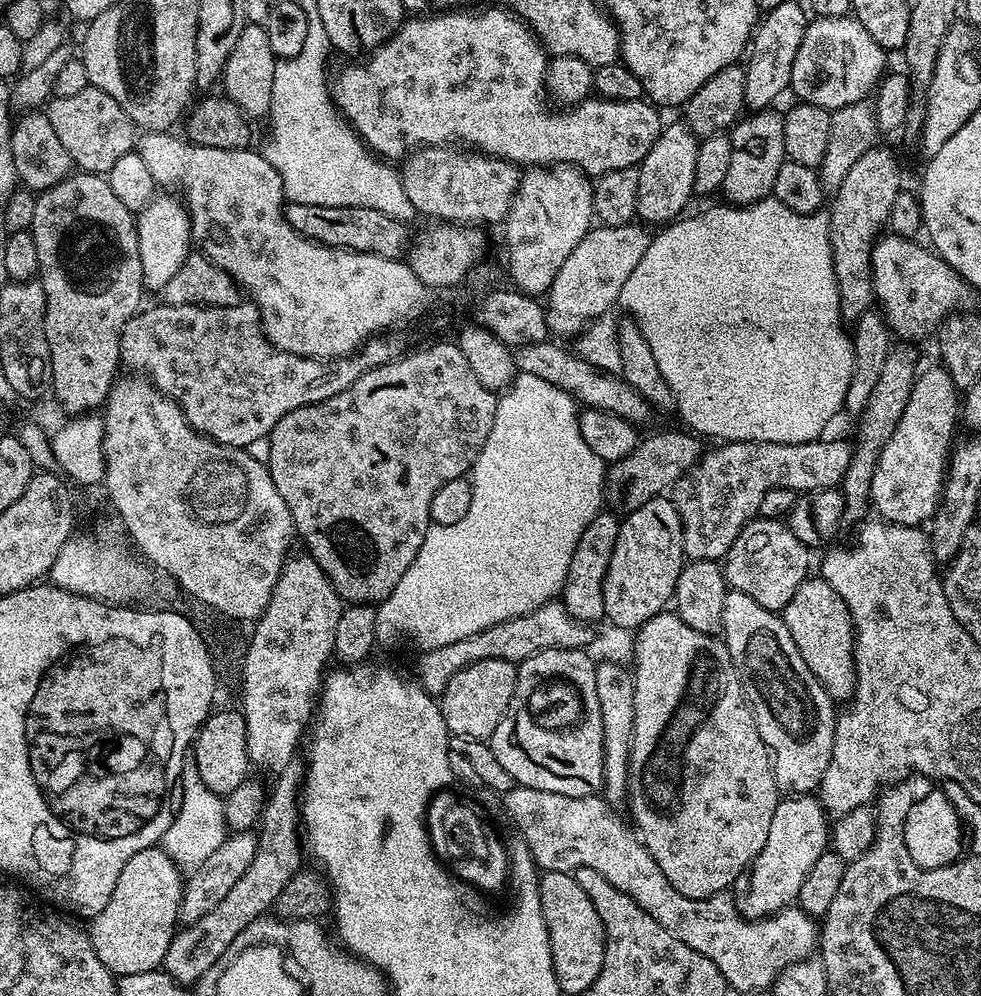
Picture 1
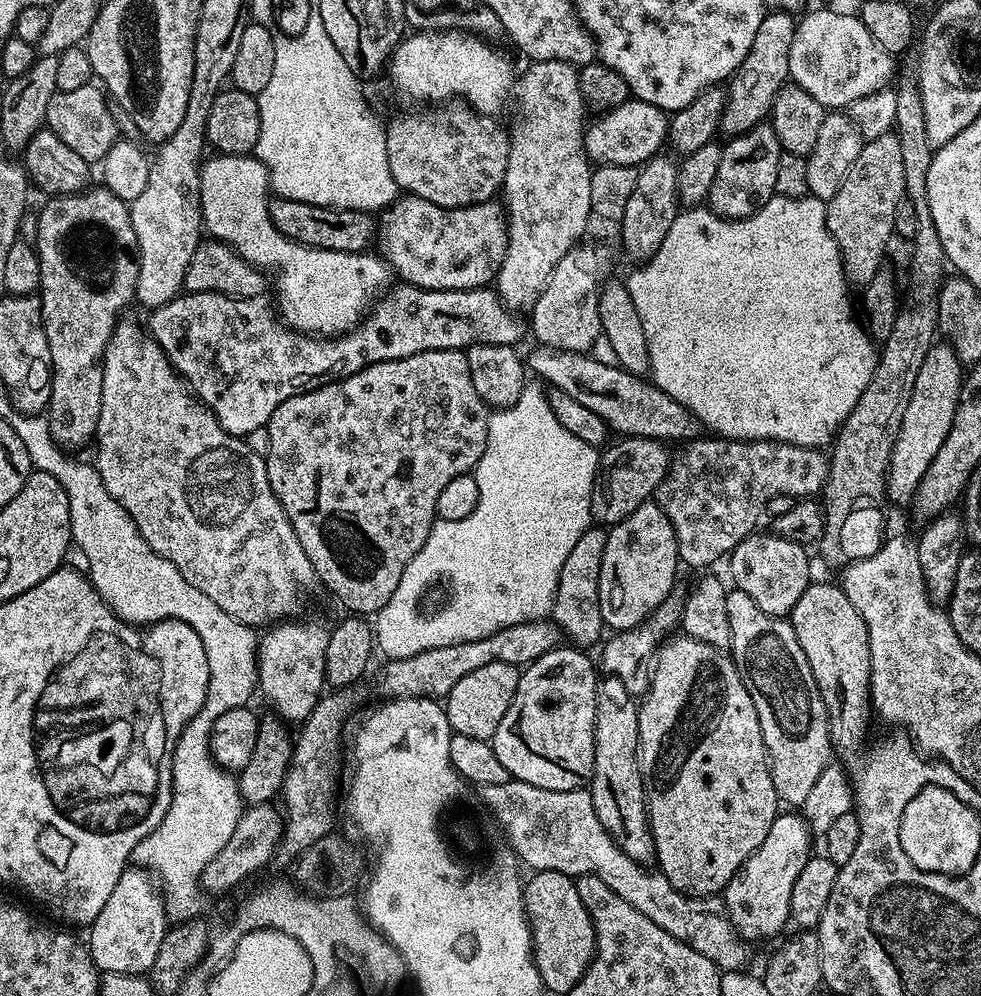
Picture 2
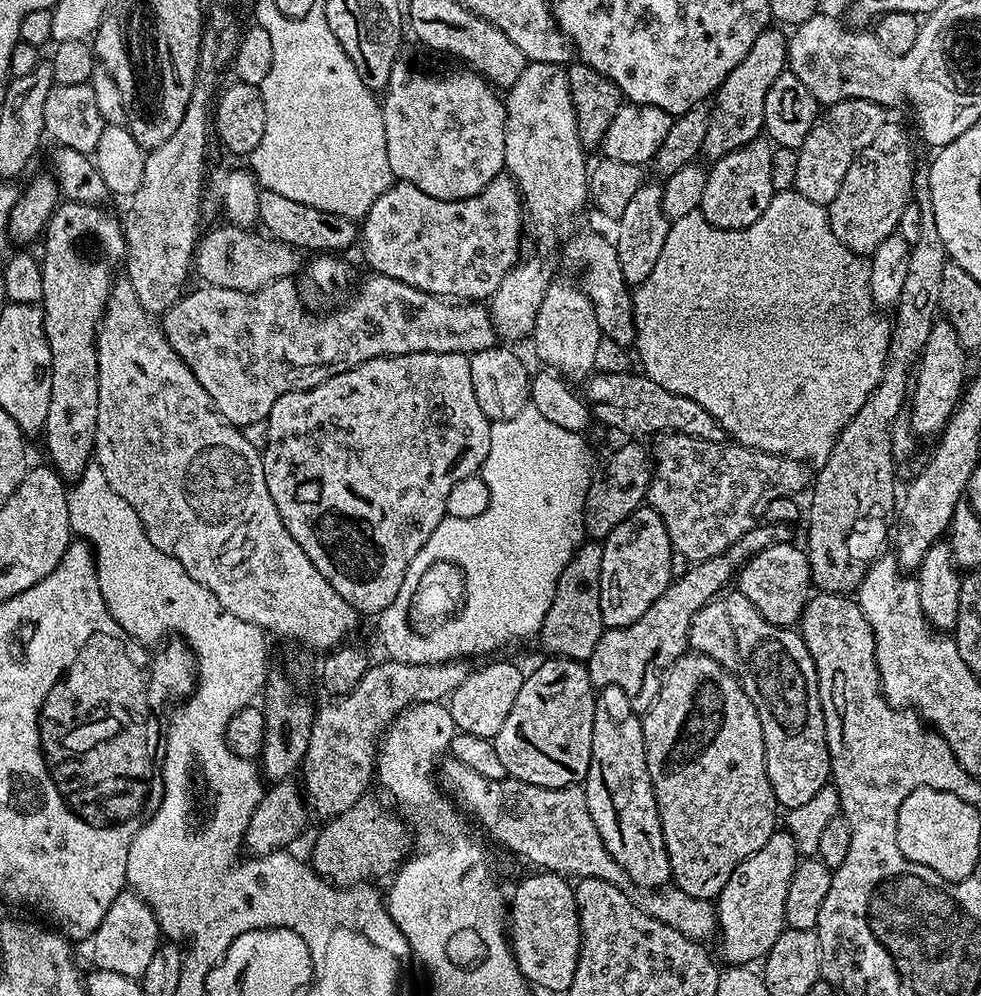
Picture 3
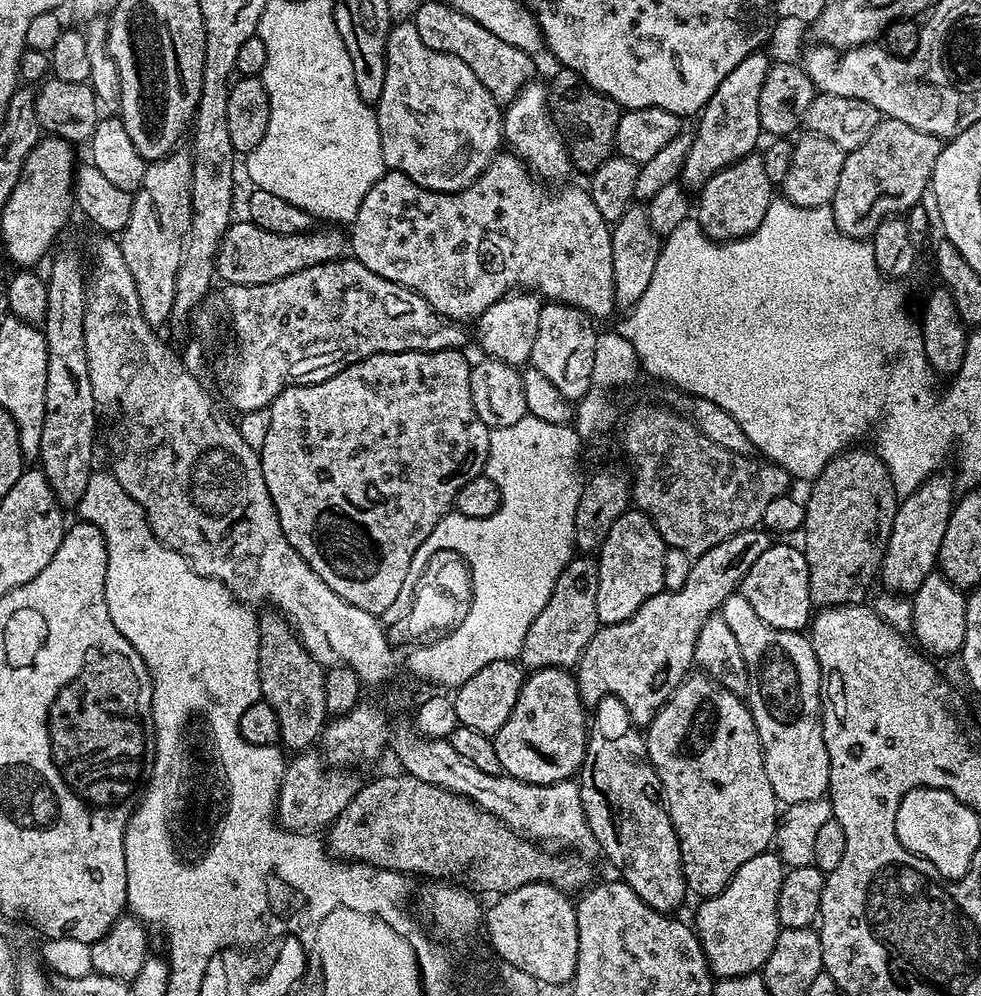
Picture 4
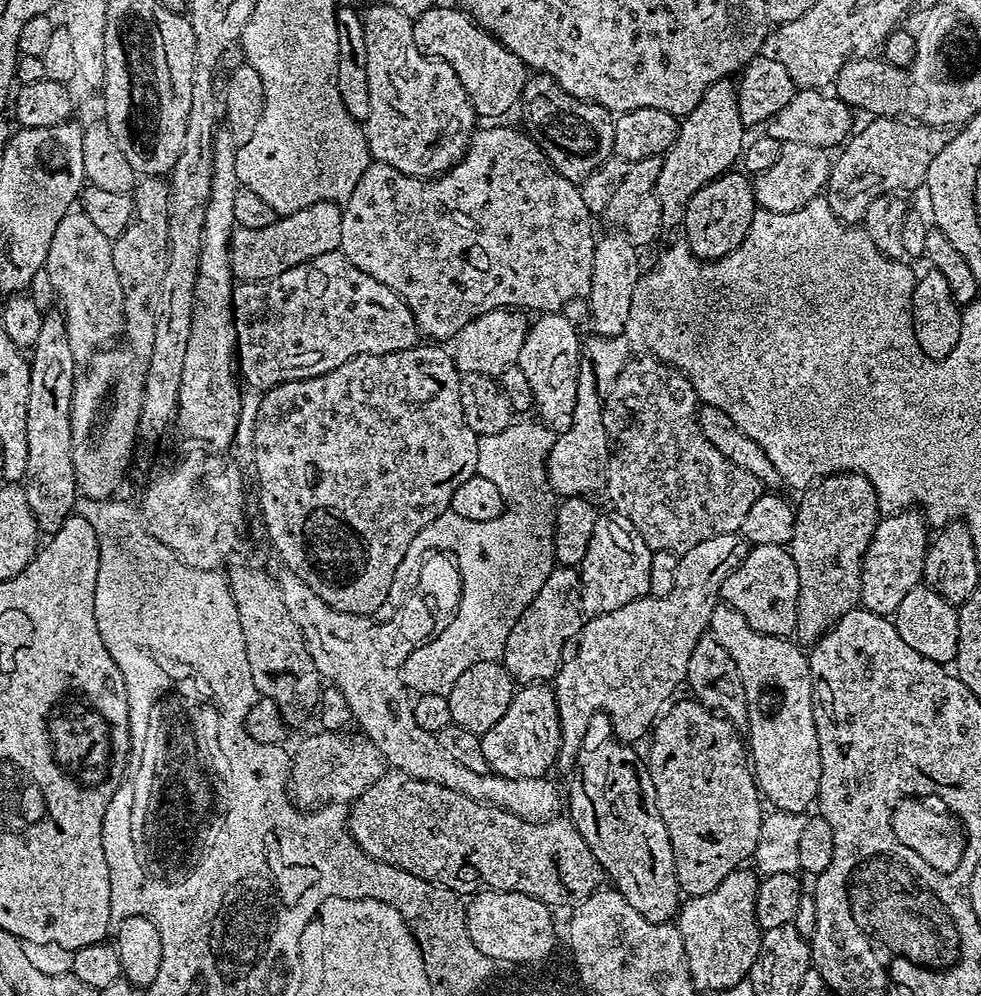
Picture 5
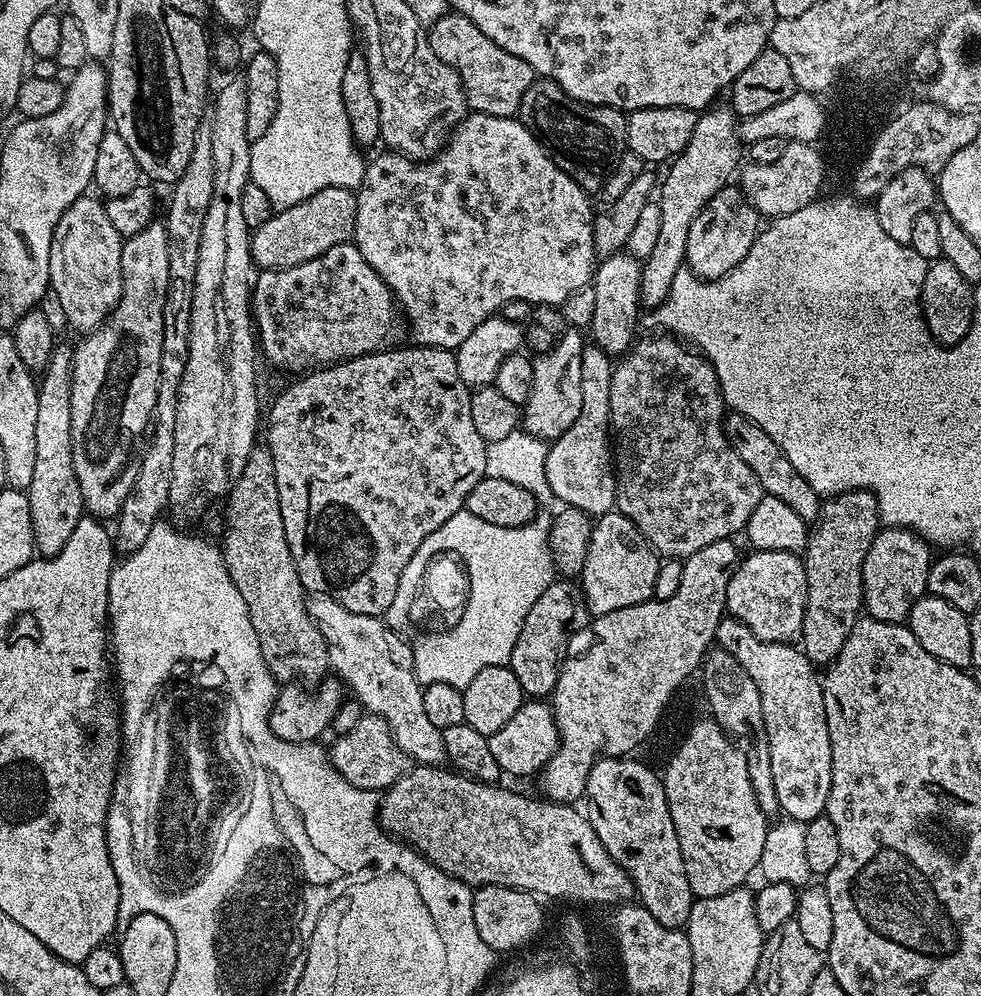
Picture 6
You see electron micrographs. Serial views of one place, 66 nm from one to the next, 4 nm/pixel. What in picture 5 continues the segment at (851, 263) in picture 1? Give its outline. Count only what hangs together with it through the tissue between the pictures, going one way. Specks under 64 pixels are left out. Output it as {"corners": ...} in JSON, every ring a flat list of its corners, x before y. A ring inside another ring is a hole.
{"corners":[[891,116,869,121,843,145,841,156,837,155,832,165,830,188,836,191,839,215,848,222,855,221,855,216,862,215,875,200,883,201,889,194,899,193,899,188,916,188,919,184,921,187,946,143,945,129,940,126]]}

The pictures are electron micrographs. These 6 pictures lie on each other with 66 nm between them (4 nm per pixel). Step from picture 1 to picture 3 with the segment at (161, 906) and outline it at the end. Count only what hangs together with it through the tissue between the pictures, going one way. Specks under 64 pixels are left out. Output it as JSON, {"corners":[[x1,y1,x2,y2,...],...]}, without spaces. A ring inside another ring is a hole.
{"corners":[[125,890,110,910,106,910,106,918,102,918,98,930,90,938,93,965,102,970,114,970,114,974,122,974,131,980,140,980,146,974,146,966,154,962,154,954,161,943,162,933,150,906,135,892]]}

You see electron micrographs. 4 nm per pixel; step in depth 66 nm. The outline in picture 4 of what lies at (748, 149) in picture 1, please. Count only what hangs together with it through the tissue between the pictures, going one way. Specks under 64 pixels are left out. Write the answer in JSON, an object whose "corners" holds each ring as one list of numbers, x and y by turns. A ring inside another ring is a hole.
{"corners":[[760,154,744,156,718,174,714,174,699,189,700,205,695,205,694,218,700,223,700,229,709,240,741,240,750,235,766,218,766,210,774,199,774,185,766,178,764,157]]}

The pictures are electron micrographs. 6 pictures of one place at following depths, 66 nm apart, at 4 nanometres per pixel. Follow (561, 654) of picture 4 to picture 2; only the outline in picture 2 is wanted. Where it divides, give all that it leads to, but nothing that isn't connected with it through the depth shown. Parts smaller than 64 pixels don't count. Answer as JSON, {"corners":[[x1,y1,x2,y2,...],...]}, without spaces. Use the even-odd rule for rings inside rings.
{"corners":[[593,526,578,538,574,550,566,557,566,563,558,574,558,590,552,603,550,619,573,645,581,649,591,649,591,644,599,645,606,632,606,625,600,609,598,578,602,574,602,554,606,554,607,531,603,527]]}

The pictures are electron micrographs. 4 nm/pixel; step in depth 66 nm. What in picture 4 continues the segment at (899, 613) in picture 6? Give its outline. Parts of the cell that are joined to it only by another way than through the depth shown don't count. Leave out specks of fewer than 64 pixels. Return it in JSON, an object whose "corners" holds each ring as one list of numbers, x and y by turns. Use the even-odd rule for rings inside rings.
{"corners":[[940,479,927,480,895,505,896,513,892,516,892,529,888,532,884,561,881,559,878,564,879,583,884,583,889,593,915,594,937,567,942,534,946,534,946,522,954,503,951,482]]}

